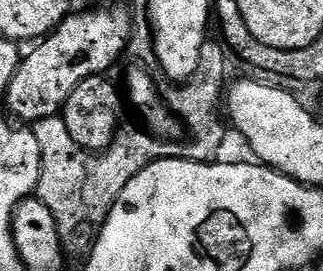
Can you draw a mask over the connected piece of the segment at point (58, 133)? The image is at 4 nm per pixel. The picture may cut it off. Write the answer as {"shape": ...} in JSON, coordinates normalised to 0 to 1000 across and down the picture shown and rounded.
{"shape":[[[635,177],[628,266],[591,306],[560,310],[548,325],[557,332],[533,358],[529,413],[576,465],[576,491],[594,502],[594,520],[576,524],[560,550],[545,528],[523,528],[437,472],[409,476],[399,491],[362,487],[359,517],[337,550],[319,565],[272,565],[263,550],[238,550],[195,443],[146,432],[108,450],[105,487],[124,561],[124,642],[108,723],[142,749],[155,793],[167,793],[167,823],[201,908],[254,886],[260,860],[282,863],[319,830],[378,705],[390,705],[390,675],[402,675],[427,631],[452,631],[464,601],[502,579],[551,576],[644,601],[684,576],[700,494],[700,461],[687,443],[687,362],[700,343],[700,314],[690,314],[697,185],[681,181]]]}

